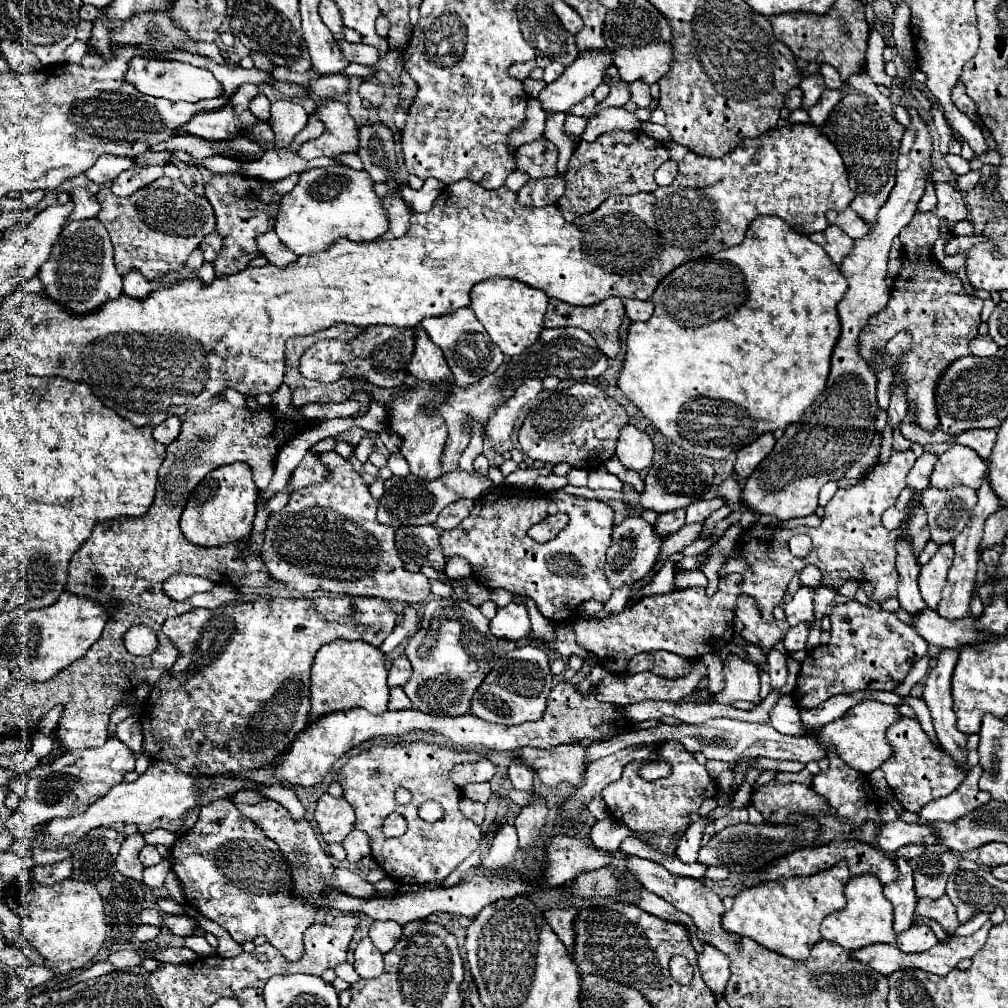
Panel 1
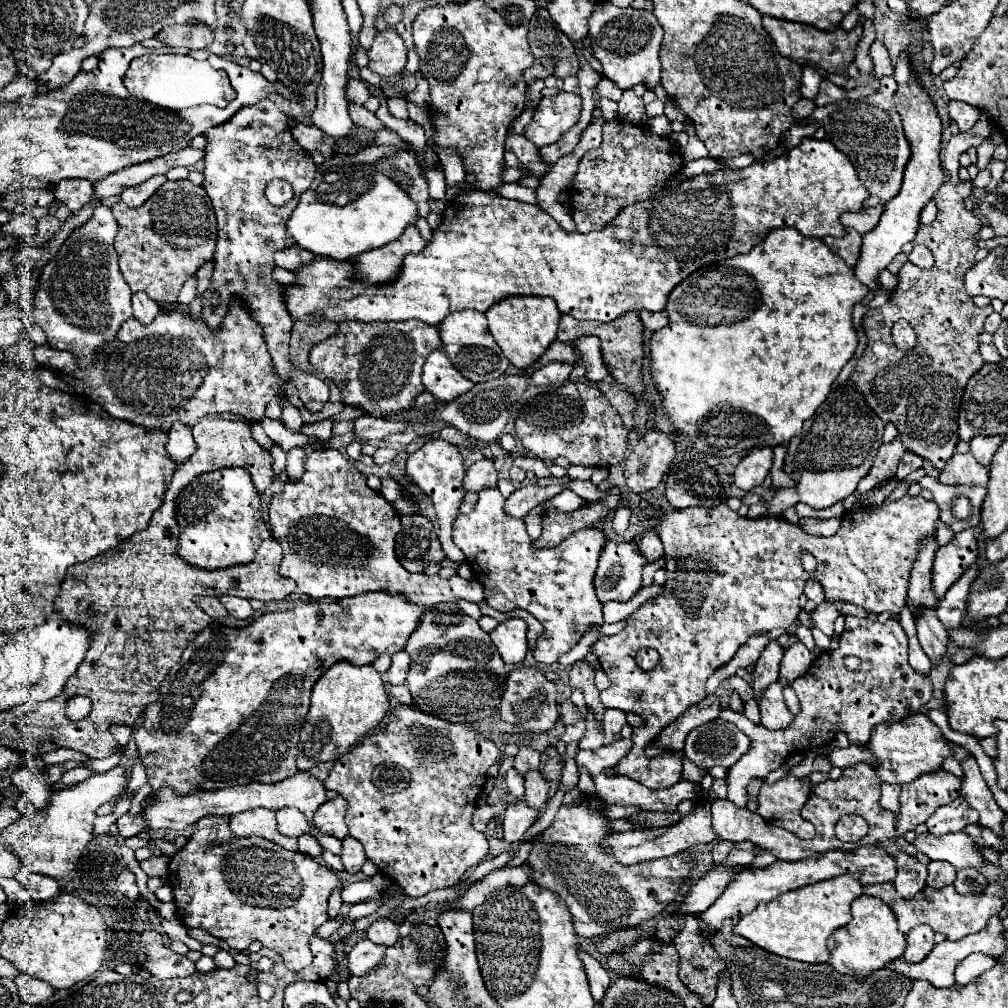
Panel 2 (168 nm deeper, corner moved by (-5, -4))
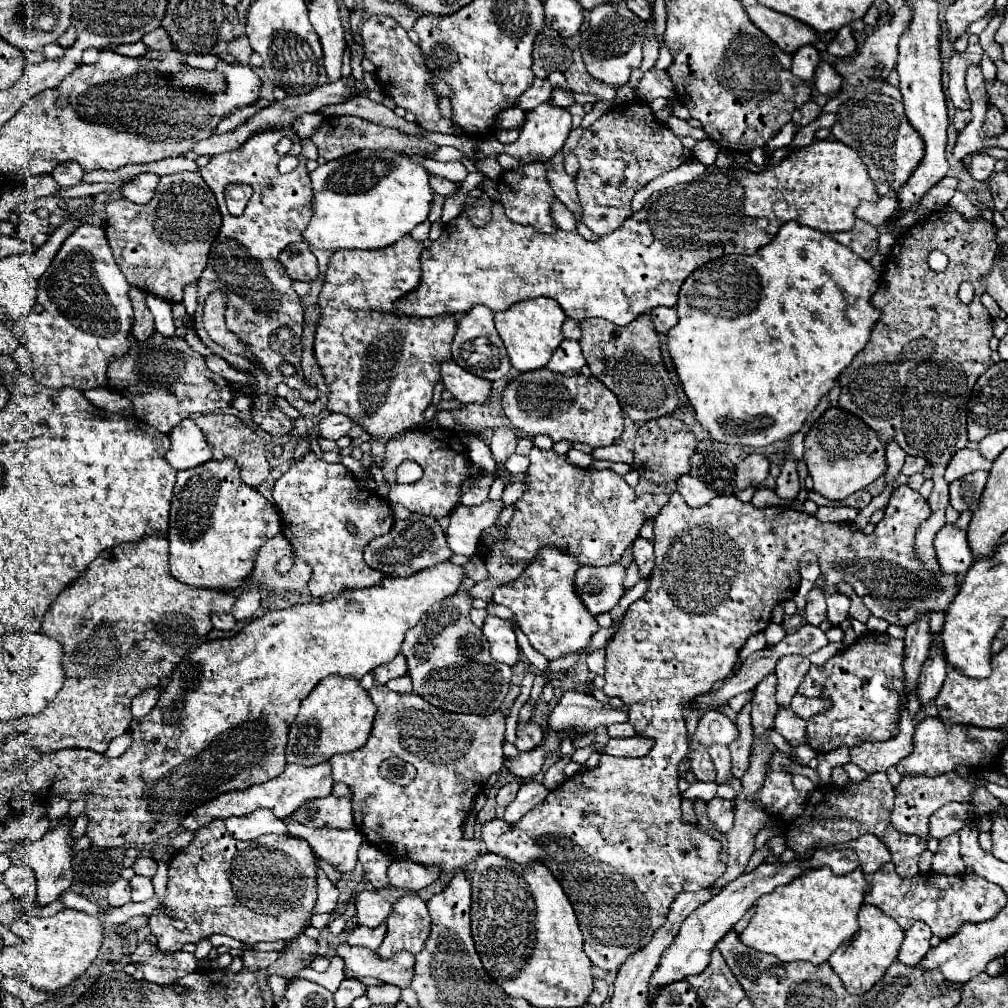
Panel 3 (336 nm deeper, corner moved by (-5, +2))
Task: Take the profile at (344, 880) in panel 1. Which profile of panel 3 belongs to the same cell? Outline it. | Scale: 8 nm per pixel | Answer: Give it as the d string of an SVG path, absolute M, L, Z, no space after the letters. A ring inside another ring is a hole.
M216 819L208 827L200 827L194 833L190 845L178 851L170 859L170 881L166 905L172 909L172 917L184 923L184 929L176 929L170 921L160 921L160 907L150 917L150 929L162 951L180 951L184 943L198 943L214 933L234 937L242 943L258 941L292 941L310 927L310 917L318 899L318 867L314 851L304 839L290 835L264 835L254 841L236 841L228 835L224 821Z

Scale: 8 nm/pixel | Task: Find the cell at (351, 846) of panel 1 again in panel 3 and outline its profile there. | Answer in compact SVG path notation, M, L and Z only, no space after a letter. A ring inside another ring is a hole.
M288 825L292 837L306 839L314 853L338 871L352 871L358 863L358 851L364 837L356 829L310 829L304 825Z

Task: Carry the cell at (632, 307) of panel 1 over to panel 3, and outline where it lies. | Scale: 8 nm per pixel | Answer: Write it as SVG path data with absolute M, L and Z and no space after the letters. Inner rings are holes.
M656 307L656 309L652 309L650 317L652 317L652 323L654 323L654 327L656 327L658 333L666 333L678 321L676 309L668 309L668 307Z

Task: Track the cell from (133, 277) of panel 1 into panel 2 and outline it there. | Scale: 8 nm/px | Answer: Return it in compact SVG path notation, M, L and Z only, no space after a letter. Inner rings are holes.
M134 293L132 295L132 309L134 309L134 317L142 325L152 323L154 317L160 313L160 307L146 293Z

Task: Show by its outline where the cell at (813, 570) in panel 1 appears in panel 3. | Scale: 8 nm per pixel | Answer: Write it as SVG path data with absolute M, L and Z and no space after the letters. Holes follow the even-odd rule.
M812 587L808 601L806 601L806 613L804 619L810 625L820 625L826 619L826 595L820 587Z

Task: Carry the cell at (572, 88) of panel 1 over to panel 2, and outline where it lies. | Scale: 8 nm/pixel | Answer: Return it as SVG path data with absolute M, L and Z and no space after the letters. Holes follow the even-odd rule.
M558 93L552 103L540 103L534 111L532 121L524 127L524 137L528 137L536 147L556 143L580 117L580 97Z

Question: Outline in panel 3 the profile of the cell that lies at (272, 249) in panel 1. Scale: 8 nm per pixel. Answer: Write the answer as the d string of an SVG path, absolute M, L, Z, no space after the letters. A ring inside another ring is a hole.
M306 241L292 243L280 253L280 263L286 267L286 273L290 279L298 281L312 281L318 275L318 263L316 257L310 251L310 245Z

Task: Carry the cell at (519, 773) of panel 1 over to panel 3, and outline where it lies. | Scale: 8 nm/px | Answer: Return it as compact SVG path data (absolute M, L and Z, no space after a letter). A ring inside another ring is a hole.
M526 723L524 727L518 729L516 735L518 735L516 739L518 751L532 751L542 743L542 729L536 723Z

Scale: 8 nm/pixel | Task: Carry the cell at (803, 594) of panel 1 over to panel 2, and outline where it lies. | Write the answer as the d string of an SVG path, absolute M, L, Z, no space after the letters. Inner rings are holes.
M824 601L822 605L818 605L818 607L814 609L814 613L812 613L810 617L812 617L816 629L820 629L822 633L826 633L826 635L830 635L830 637L834 635L834 621L836 621L836 617L838 617L838 609L836 609L834 603Z

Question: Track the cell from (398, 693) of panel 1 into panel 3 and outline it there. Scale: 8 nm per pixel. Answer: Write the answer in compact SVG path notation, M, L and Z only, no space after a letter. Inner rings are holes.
M404 675L404 677L388 681L386 687L396 693L412 693L412 679L410 679L410 675Z

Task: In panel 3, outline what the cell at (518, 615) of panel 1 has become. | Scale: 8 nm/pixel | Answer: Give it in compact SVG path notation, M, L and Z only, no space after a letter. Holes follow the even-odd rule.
M488 615L482 627L488 643L490 643L490 651L492 657L500 663L506 665L516 665L518 657L520 657L520 649L518 649L518 641L516 641L516 629L512 621L504 621L498 617Z

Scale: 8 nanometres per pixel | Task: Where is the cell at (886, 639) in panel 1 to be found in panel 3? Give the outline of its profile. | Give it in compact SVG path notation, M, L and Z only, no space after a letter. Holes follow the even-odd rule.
M868 631L852 647L834 655L822 667L810 665L798 693L804 697L828 699L832 707L806 721L806 743L818 751L828 753L842 743L848 747L862 741L888 741L898 731L900 699L894 681L904 681L904 639L894 639L888 633Z

